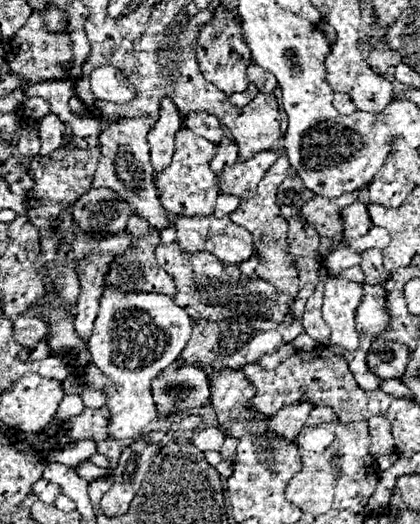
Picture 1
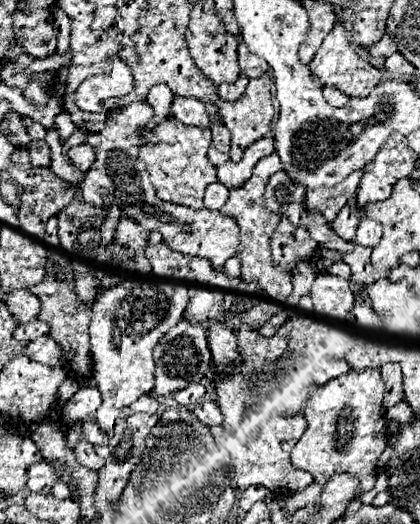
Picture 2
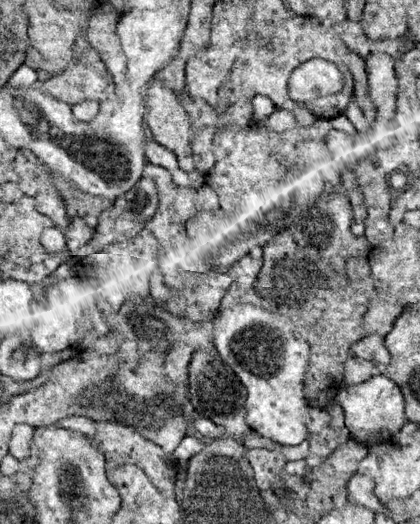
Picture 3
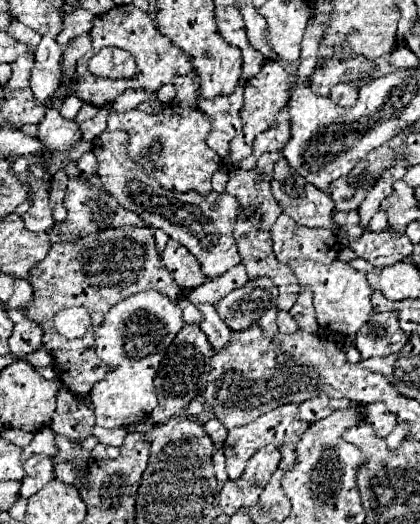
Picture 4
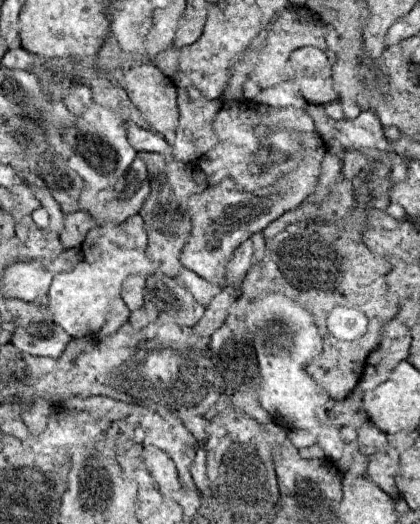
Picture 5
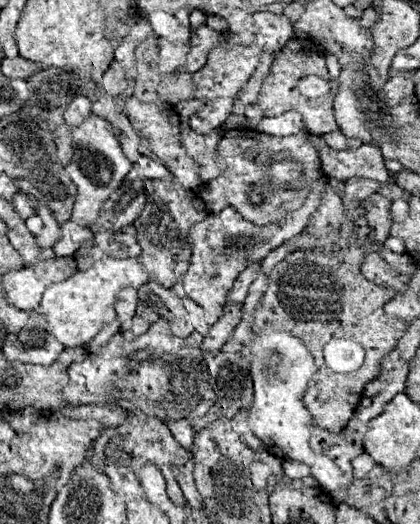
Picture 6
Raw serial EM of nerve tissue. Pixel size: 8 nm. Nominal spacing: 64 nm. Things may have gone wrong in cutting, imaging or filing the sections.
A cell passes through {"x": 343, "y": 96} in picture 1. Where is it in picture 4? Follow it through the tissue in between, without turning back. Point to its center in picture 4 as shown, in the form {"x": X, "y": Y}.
{"x": 345, "y": 95}

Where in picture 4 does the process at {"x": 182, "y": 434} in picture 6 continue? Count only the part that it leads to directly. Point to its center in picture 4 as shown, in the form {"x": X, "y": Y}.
{"x": 215, "y": 430}

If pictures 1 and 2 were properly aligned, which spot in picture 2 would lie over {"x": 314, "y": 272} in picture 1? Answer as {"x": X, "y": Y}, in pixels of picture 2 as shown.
{"x": 304, "y": 268}

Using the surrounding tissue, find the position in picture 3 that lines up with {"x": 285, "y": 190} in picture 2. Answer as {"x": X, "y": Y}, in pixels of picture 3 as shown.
{"x": 137, "y": 197}

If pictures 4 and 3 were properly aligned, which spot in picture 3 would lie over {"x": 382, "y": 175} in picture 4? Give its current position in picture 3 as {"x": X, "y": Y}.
{"x": 47, "y": 191}

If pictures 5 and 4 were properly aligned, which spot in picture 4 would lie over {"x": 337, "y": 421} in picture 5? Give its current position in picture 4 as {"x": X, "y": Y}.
{"x": 82, "y": 421}

